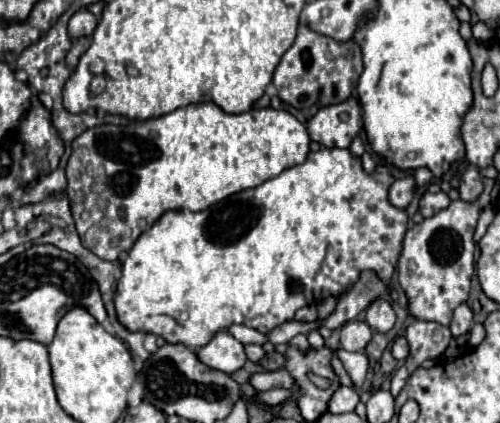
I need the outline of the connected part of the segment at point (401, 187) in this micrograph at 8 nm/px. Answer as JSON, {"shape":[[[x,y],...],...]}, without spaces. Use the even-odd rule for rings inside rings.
{"shape":[[[414,176],[398,178],[398,180],[390,186],[390,202],[392,202],[396,208],[406,208],[406,206],[410,204],[410,200],[414,198],[414,190],[416,190]]]}

